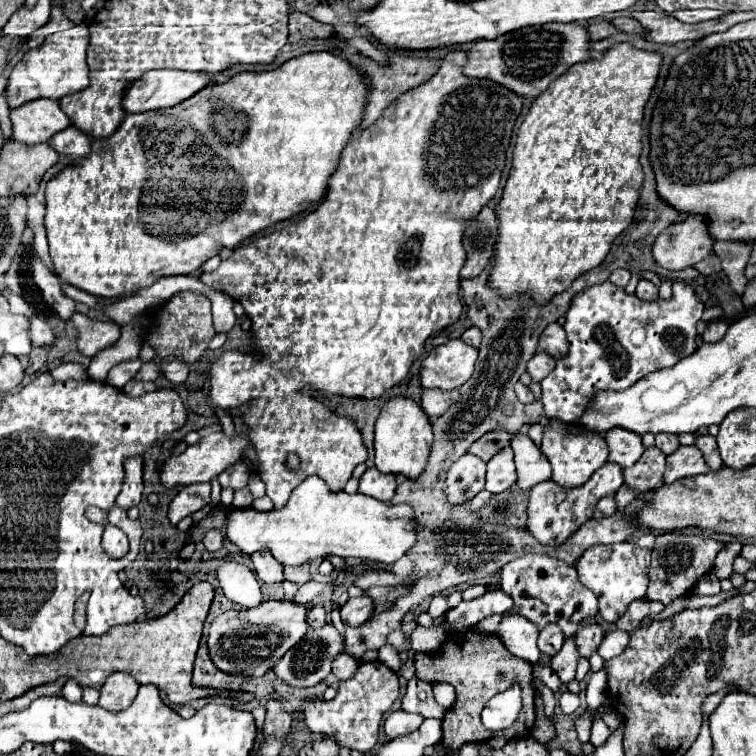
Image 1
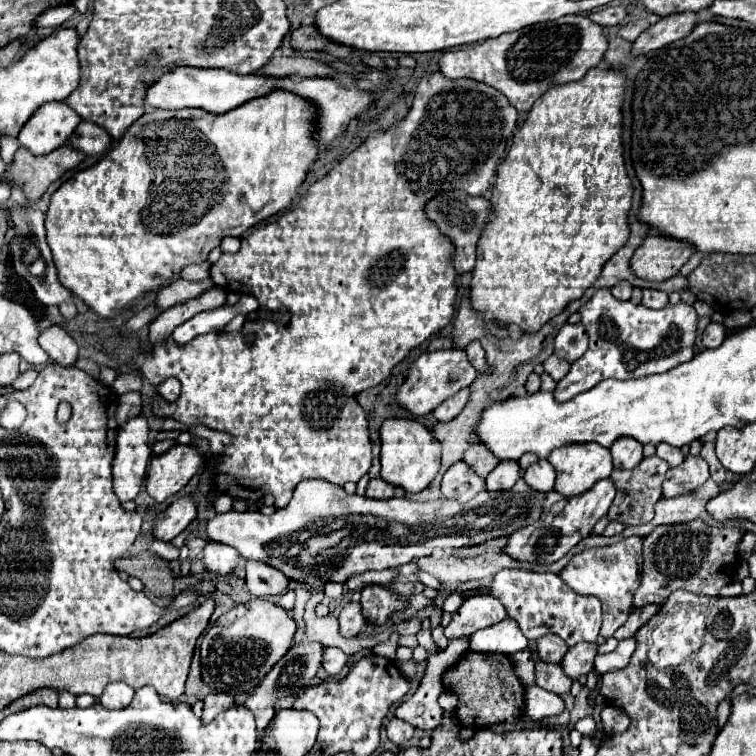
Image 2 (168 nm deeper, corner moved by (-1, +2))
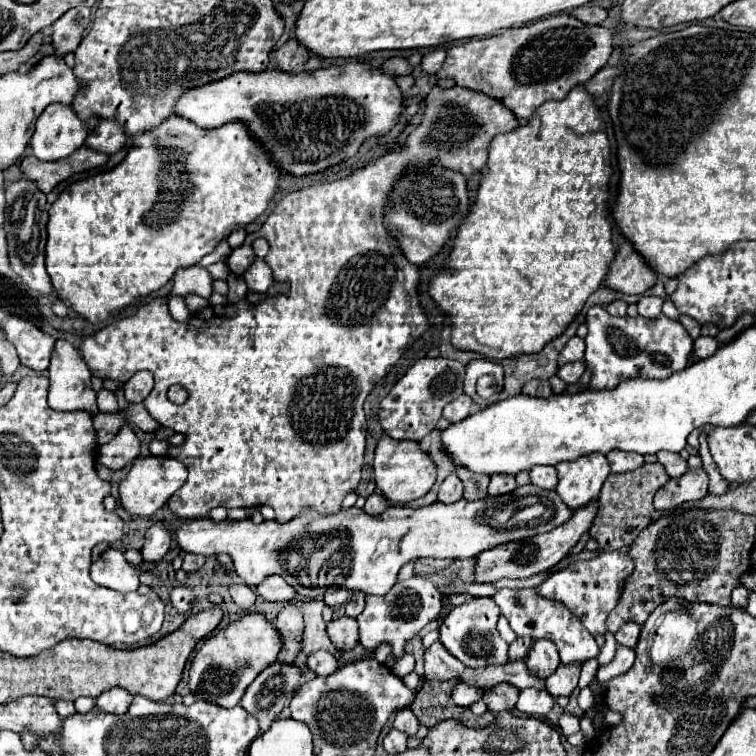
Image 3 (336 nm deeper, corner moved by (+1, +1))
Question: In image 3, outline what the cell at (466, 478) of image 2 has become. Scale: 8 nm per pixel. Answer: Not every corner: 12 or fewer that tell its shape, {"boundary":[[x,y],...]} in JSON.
{"boundary":[[450,474],[438,490],[438,502],[462,498],[462,482]]}

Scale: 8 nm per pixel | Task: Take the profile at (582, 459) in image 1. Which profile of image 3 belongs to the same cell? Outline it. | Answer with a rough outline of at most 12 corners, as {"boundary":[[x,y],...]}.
{"boundary":[[604,454],[556,466],[556,492],[572,510],[596,500]]}

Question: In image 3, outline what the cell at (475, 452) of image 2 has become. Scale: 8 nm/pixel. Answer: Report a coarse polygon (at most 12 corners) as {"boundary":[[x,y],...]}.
{"boundary":[[456,470],[464,484],[464,500],[482,500],[488,496],[484,474]]}

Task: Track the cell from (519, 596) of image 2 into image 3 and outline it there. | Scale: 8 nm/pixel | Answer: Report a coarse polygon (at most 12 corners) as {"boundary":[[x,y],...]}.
{"boundary":[[502,588],[494,602],[518,636],[552,640],[562,664],[600,652],[560,602],[534,588]]}

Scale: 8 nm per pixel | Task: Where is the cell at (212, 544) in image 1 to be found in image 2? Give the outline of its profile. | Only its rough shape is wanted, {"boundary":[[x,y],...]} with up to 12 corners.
{"boundary":[[208,541],[204,569],[226,575],[234,571],[238,553]]}

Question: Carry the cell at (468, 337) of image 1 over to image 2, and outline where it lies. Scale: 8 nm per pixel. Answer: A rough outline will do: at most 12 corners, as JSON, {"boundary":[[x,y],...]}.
{"boundary":[[472,341],[466,347],[470,363],[484,373],[486,357],[480,341]]}

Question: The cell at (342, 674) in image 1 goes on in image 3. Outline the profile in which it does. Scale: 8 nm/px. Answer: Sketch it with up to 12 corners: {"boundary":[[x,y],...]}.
{"boundary":[[326,650],[312,652],[306,666],[316,676],[330,676],[338,668]]}

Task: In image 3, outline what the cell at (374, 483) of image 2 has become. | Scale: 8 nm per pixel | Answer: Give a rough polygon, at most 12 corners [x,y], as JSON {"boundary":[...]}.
{"boundary":[[376,494],[366,500],[366,514],[378,516],[388,508],[386,498]]}

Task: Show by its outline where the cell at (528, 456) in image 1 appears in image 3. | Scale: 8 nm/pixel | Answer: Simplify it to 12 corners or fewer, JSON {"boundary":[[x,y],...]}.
{"boundary":[[534,466],[532,484],[556,488],[558,476],[552,466]]}

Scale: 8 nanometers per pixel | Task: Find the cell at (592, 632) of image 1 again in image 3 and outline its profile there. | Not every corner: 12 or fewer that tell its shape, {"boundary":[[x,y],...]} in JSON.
{"boundary":[[558,666],[546,678],[550,696],[570,696],[580,666]]}

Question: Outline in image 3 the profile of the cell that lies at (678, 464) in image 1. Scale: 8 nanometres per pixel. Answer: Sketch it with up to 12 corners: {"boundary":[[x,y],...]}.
{"boundary":[[704,468],[668,480],[654,496],[656,510],[674,510],[708,496]]}

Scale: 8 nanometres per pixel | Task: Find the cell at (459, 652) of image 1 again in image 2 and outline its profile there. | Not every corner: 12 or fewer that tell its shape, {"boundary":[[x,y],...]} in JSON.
{"boundary":[[466,651],[442,673],[462,727],[514,721],[524,685],[504,653]]}

